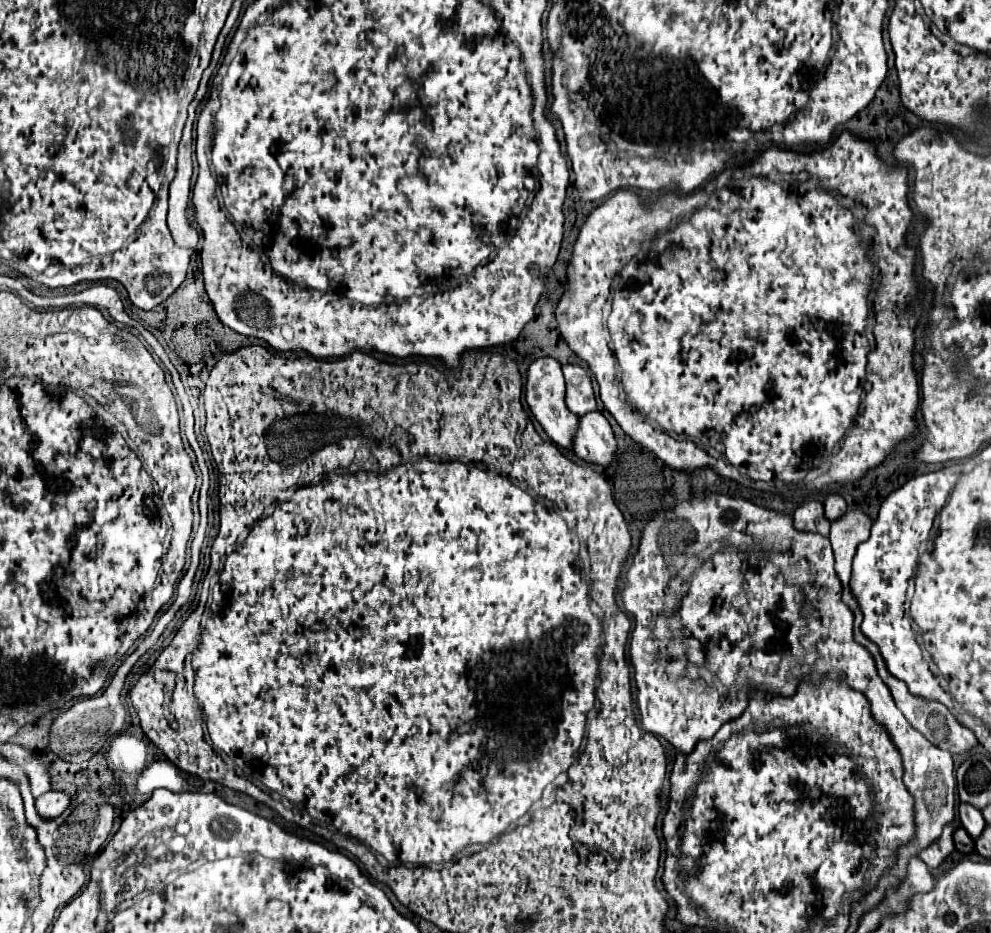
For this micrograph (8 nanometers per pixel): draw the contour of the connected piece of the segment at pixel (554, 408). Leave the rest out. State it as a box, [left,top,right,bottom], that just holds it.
[525,358,579,450]

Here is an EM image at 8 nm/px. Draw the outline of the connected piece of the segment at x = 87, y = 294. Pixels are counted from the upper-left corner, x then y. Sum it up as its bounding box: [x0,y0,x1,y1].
[83,286,137,326]

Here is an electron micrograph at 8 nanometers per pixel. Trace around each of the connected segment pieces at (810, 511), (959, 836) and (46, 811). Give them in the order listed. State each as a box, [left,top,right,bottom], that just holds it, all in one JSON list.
[[793,502,831,536],[953,828,975,854],[35,790,69,820]]

